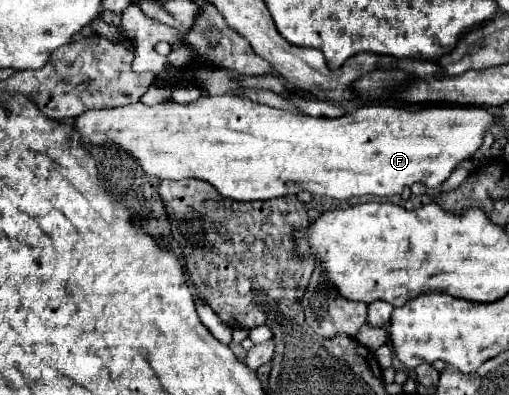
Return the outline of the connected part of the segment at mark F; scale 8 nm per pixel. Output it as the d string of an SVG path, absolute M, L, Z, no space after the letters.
M200 95L196 101L188 105L180 103L158 103L158 105L144 105L144 103L132 103L124 107L114 107L114 109L100 109L100 111L86 111L76 117L74 121L74 131L80 133L80 139L84 143L102 147L106 143L112 143L114 147L126 151L134 159L138 159L140 167L158 179L202 179L208 181L218 189L222 197L234 199L234 201L264 201L272 197L284 197L284 195L296 195L300 191L308 191L312 195L326 195L334 199L348 200L348 197L360 197L360 195L376 195L376 197L390 197L390 195L400 195L404 187L412 183L426 183L430 189L438 189L452 173L452 169L464 161L470 159L476 149L482 145L482 135L486 129L492 127L492 113L486 109L478 107L454 107L454 105L442 105L442 107L426 107L420 111L410 111L406 107L386 107L386 105L368 105L368 107L358 107L354 113L348 113L338 119L326 119L326 117L310 117L310 115L294 115L288 111L280 111L268 105L260 105L250 101L248 97L232 97L232 95L222 95L222 97L210 97L210 95Z

